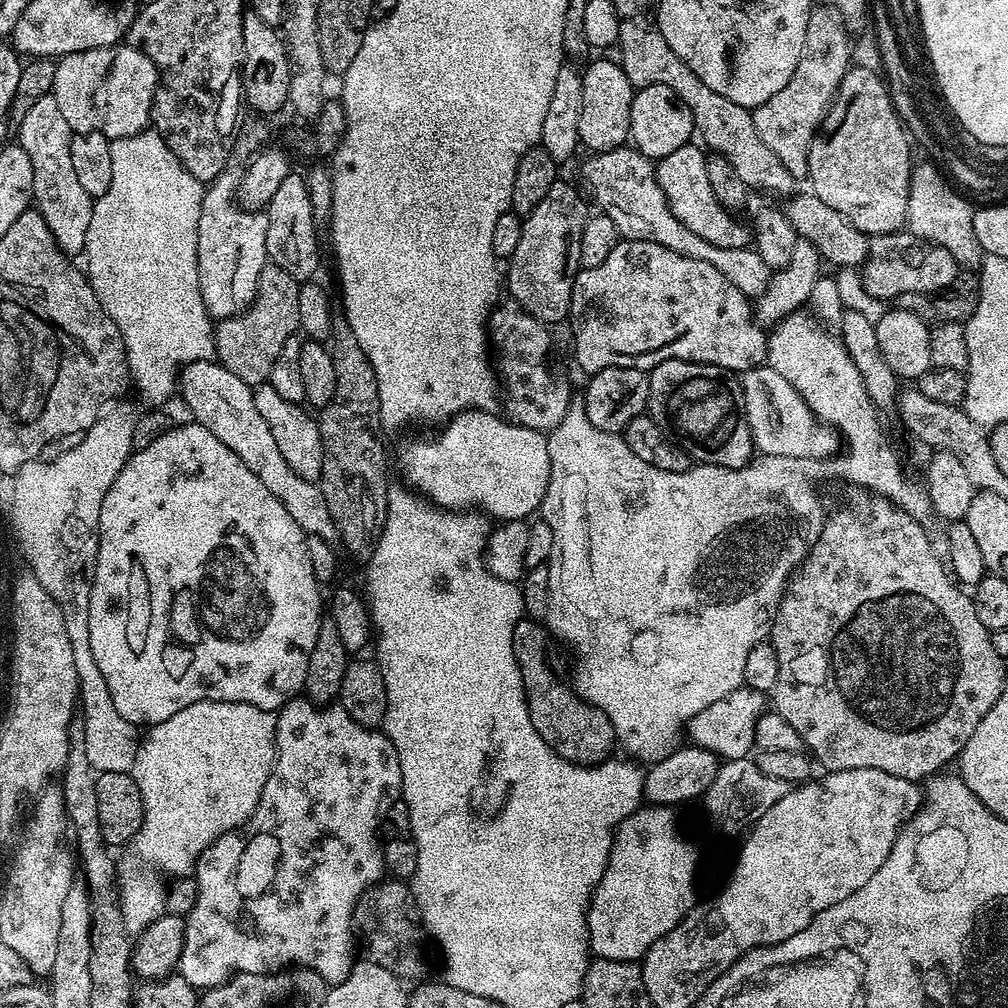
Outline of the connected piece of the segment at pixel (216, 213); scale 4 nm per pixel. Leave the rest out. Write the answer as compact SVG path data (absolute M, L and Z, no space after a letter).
M229 166L219 172L215 180L203 189L201 214L198 217L198 286L202 302L213 321L229 320L242 314L251 306L256 297L256 287L265 264L269 263L266 250L266 226L268 214L264 210L245 210L236 202L236 187L240 181L241 169Z

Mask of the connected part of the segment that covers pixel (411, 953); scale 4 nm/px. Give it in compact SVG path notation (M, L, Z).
M388 878L369 888L357 904L354 920L359 931L360 928L364 931L364 940L368 943L367 959L373 960L378 966L386 966L386 970L404 982L420 982L427 977L424 976L428 972L424 965L426 932L418 923L412 890L405 881Z

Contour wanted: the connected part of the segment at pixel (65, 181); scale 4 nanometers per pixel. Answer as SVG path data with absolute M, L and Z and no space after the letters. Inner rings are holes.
M49 94L38 98L38 102L27 111L18 131L18 143L30 156L33 167L32 199L36 211L42 214L46 226L50 226L50 234L60 251L76 258L84 251L94 200L86 194L86 190L82 190L70 163L73 135L70 122L66 122L62 110L58 110L58 102Z

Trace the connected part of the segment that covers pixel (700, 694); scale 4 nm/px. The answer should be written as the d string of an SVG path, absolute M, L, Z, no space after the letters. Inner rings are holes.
M836 360L823 364L820 368L820 408L812 408L812 412L823 423L838 429L846 445L843 454L825 461L760 454L749 460L743 468L727 469L717 464L697 463L695 466L689 466L685 472L658 470L658 466L650 466L650 462L642 462L642 458L638 458L638 454L634 454L634 450L626 446L623 435L598 430L598 426L594 426L590 418L586 418L584 397L580 394L573 395L570 406L566 410L566 418L562 418L560 425L547 433L550 482L546 486L544 495L542 519L554 534L554 546L546 561L550 574L550 606L546 627L557 641L565 640L576 651L576 680L574 679L576 693L586 703L602 710L606 718L610 718L619 747L624 747L629 752L625 752L629 757L640 762L645 762L644 760L655 762L675 752L678 747L676 739L679 738L680 732L682 736L688 721L694 718L694 714L706 710L710 702L718 702L718 698L726 698L726 694L730 694L744 684L744 671L746 660L750 658L750 650L754 650L754 646L765 643L769 639L772 622L776 619L776 609L780 606L790 577L808 557L808 551L816 545L818 538L824 532L826 512L823 512L823 502L816 500L812 505L808 505L816 496L816 488L812 484L818 483L829 472L840 480L861 484L864 487L861 489L885 496L892 503L897 504L903 512L910 513L915 520L924 522L927 521L927 516L930 516L928 493L921 485L919 488L918 485L907 480L900 466L900 456L892 449L892 444L888 441L879 418L876 417L879 416L878 409L868 401L864 383L857 369L848 372L848 368L836 366ZM792 476L805 476L812 484L799 484L798 481L792 480Z

